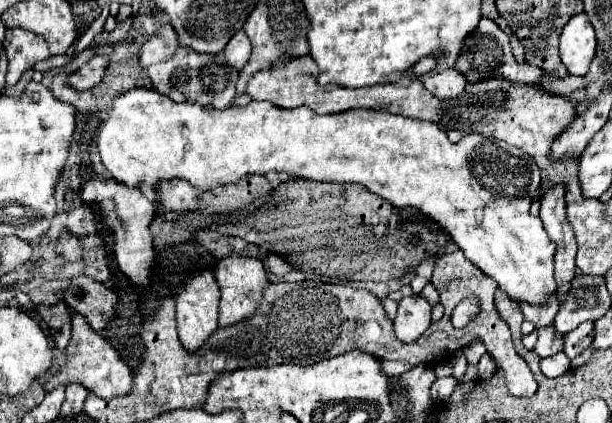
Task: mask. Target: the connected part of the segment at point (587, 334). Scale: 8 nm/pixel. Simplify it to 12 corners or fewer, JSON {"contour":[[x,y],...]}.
{"contour":[[585,321],[565,335],[565,355],[573,359],[593,341],[593,323]]}

